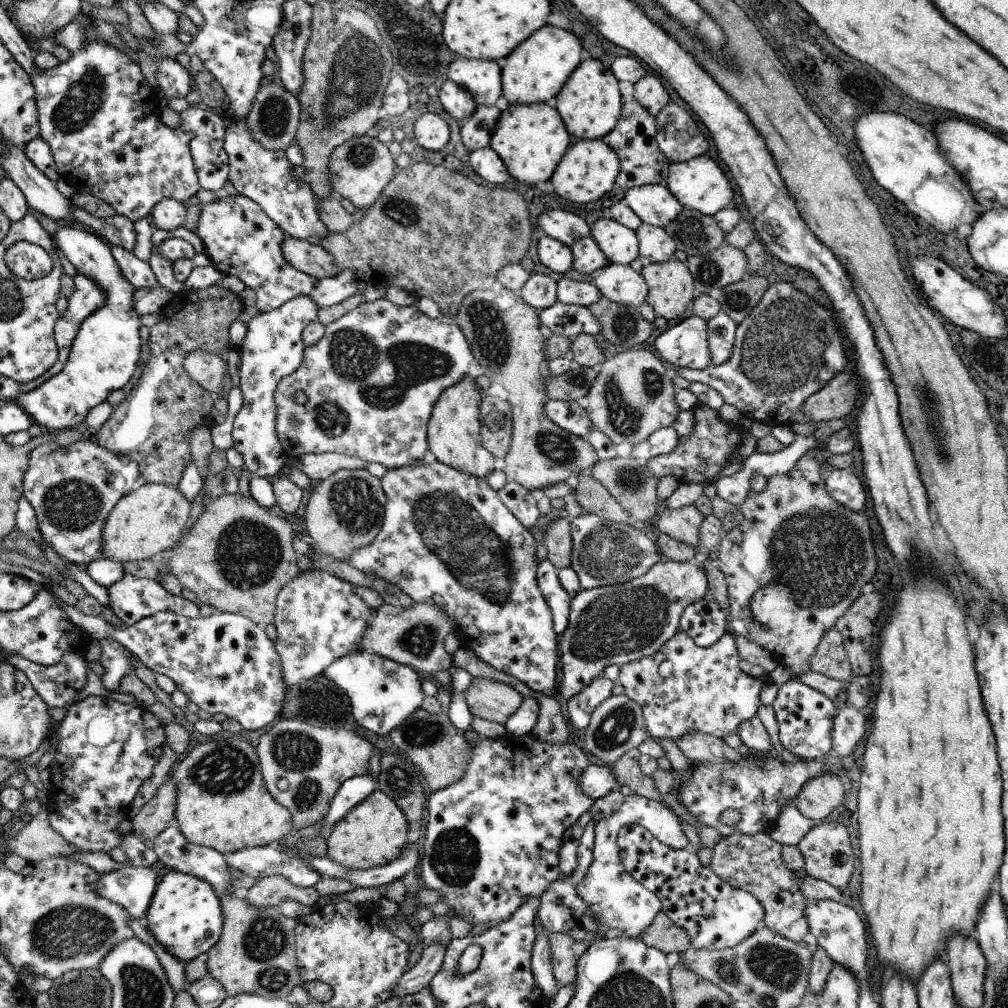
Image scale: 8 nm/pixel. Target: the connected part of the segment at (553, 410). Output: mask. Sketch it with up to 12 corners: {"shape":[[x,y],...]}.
{"shape":[[548,399],[544,414],[583,439],[594,430],[583,402]]}

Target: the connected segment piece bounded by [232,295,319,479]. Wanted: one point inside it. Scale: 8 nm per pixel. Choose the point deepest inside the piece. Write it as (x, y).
(273, 348)

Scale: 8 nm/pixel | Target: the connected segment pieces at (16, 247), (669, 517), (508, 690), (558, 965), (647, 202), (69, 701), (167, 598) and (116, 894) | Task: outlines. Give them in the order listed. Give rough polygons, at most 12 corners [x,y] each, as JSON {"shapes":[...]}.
{"shapes":[[[18,241],[4,256],[24,280],[52,274],[53,259],[41,246]],[[694,504],[661,508],[657,525],[674,540],[699,549],[705,516]],[[473,677],[465,692],[473,717],[503,725],[523,696]],[[548,933],[553,975],[574,984],[578,959],[593,941]],[[664,183],[632,187],[624,200],[662,228],[684,210]],[[68,653],[60,664],[37,665],[8,655],[52,710],[76,705],[88,661]],[[131,574],[107,588],[127,626],[159,612],[186,618],[199,605]],[[126,864],[99,876],[96,892],[145,924],[158,874]]]}

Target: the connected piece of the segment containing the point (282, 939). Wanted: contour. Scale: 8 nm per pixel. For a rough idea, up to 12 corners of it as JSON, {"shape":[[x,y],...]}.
{"shape":[[219,896],[208,972],[228,996],[302,985],[294,926],[278,906]]}

